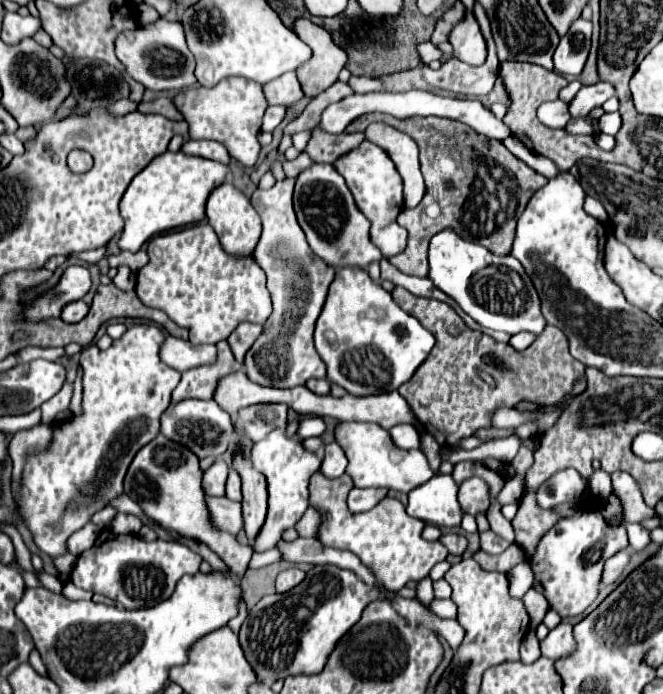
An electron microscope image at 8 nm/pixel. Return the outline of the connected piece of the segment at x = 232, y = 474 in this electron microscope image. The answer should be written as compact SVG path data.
M228 471L228 479L226 479L226 497L232 501L240 501L242 499L242 491L240 491L240 477L236 475L236 471Z

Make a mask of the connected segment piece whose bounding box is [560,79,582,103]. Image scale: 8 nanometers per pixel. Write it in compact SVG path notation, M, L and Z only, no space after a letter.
M574 79L574 81L570 81L570 83L560 91L560 99L562 99L564 103L570 103L570 101L574 99L574 95L578 93L578 89L580 89L580 87L582 87L582 85L580 85L580 81L576 81L576 79Z

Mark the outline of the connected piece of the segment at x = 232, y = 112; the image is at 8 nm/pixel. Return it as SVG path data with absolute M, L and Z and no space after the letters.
M226 77L216 87L192 87L174 97L176 109L188 123L190 139L212 139L230 151L230 155L246 167L254 167L260 153L256 133L262 125L262 115L268 107L262 85L244 77Z

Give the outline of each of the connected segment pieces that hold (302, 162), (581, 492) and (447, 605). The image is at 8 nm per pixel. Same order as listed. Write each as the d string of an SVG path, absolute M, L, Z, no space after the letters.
M300 153L296 159L292 159L292 161L284 161L284 173L286 173L286 177L296 177L300 171L304 171L306 167L310 167L312 165L312 159L308 157L308 153Z
M572 467L556 471L546 479L536 491L536 505L542 509L552 509L560 503L580 503L582 497L590 493L588 481L580 477Z
M434 599L428 603L430 611L442 619L456 619L456 605L452 599Z

